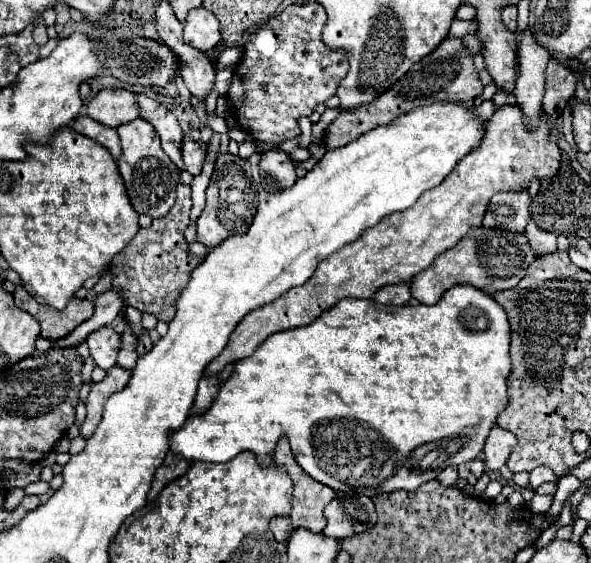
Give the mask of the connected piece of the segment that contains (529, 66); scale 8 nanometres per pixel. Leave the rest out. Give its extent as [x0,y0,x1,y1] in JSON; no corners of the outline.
[515,30,549,126]

